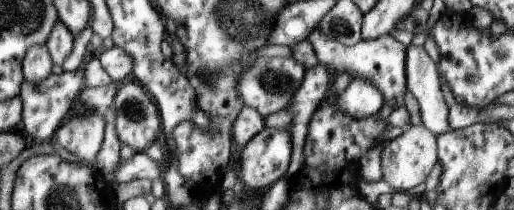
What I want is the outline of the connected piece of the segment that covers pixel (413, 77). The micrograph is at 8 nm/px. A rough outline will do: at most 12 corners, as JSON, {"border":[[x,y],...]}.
{"border":[[406,48],[406,84],[433,134],[450,131],[438,66]]}

